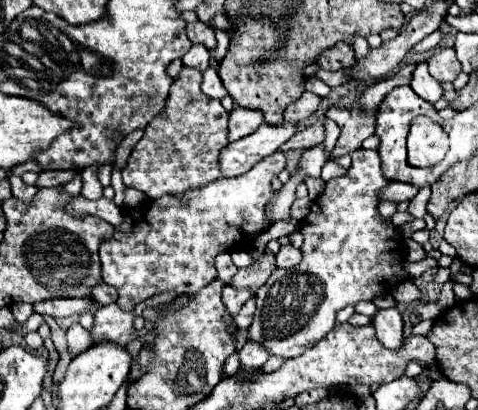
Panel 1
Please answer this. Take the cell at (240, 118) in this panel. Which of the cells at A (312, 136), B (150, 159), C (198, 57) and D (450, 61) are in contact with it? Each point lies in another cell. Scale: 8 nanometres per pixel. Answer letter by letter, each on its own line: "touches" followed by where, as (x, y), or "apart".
A: apart
B: touches (227, 128)
C: apart
D: apart

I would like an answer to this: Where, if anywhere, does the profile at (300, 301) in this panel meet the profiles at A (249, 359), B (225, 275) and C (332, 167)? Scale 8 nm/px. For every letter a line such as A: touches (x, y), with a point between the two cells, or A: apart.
A: touches (261, 345)
B: apart
C: touches (337, 177)

